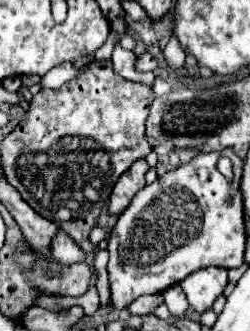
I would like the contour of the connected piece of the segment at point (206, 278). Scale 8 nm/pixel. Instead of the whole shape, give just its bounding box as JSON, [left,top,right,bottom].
[179,268,227,314]

